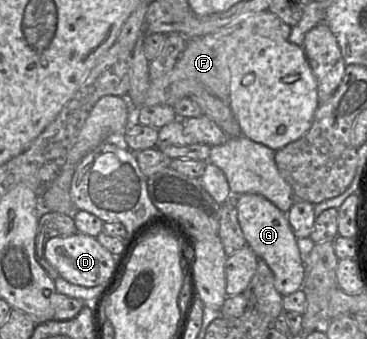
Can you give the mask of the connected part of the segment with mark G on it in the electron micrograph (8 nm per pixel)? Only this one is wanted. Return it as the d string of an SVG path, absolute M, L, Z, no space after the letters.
M247 193L235 199L237 217L249 246L271 269L274 285L283 296L302 289L305 279L304 254L314 244L309 238L297 238L289 223L287 212L260 194Z

